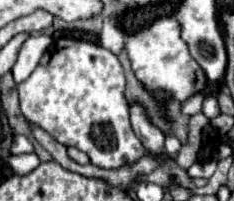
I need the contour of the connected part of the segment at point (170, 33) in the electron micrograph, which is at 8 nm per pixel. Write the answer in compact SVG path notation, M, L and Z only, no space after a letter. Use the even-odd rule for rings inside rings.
M175 17L155 19L149 27L133 33L127 39L127 55L135 77L151 91L169 95L175 101L187 101L207 87L207 77L199 63L191 57L187 43L181 39L181 25Z

